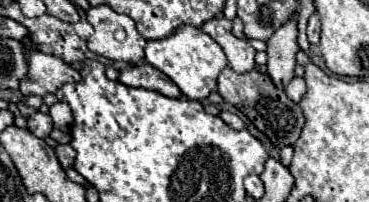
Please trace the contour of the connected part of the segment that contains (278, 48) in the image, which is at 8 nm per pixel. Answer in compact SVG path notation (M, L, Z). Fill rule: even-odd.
M291 17L267 41L267 73L279 89L283 89L295 77L295 55L299 51L297 35L297 17Z

